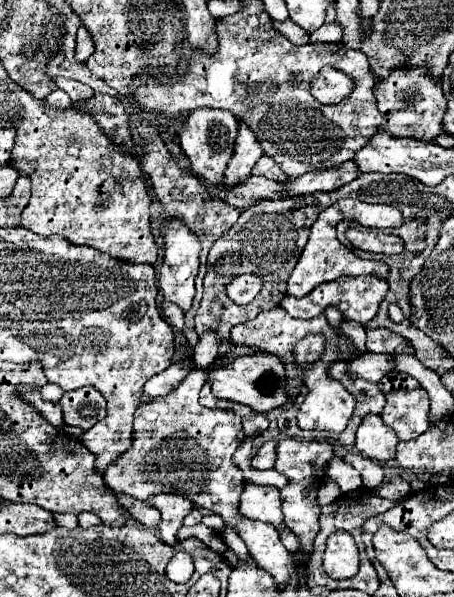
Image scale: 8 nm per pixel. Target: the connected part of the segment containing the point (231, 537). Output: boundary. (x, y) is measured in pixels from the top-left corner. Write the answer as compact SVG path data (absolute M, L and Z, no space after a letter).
M223 525L223 529L221 529L221 537L225 539L227 547L233 549L233 551L237 553L239 561L247 561L247 557L249 557L249 555L247 555L247 547L245 547L243 539L239 539L239 535L237 535L237 531L235 531L233 527L225 527L225 525Z

